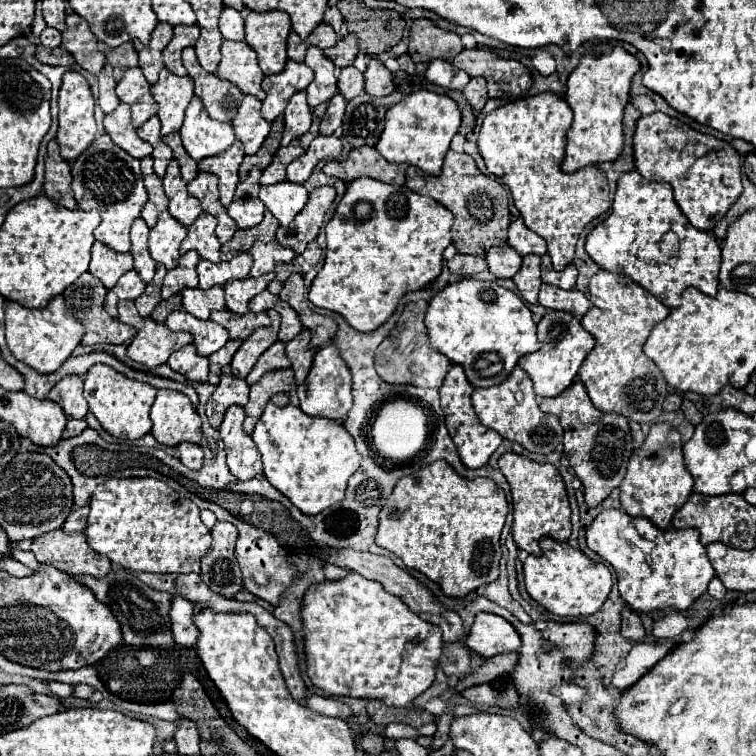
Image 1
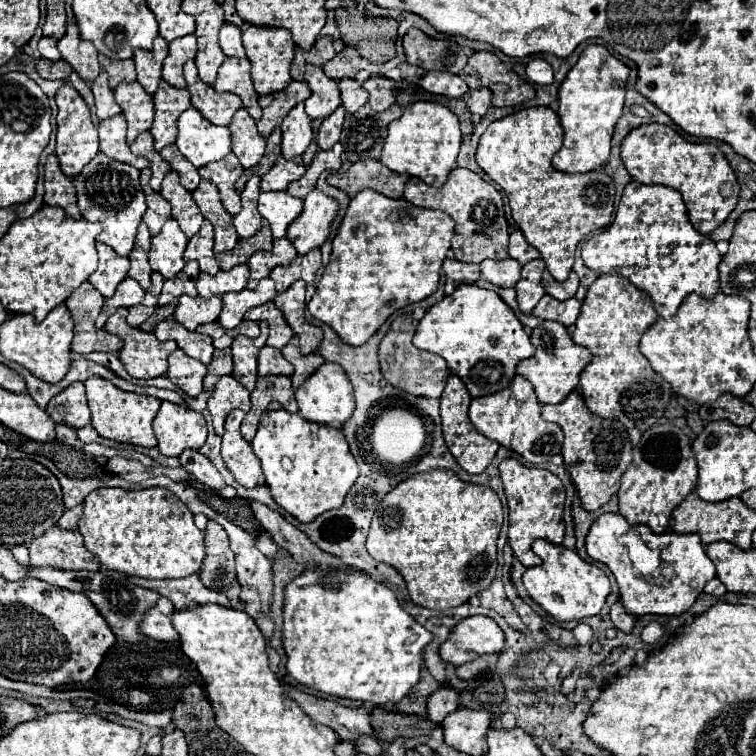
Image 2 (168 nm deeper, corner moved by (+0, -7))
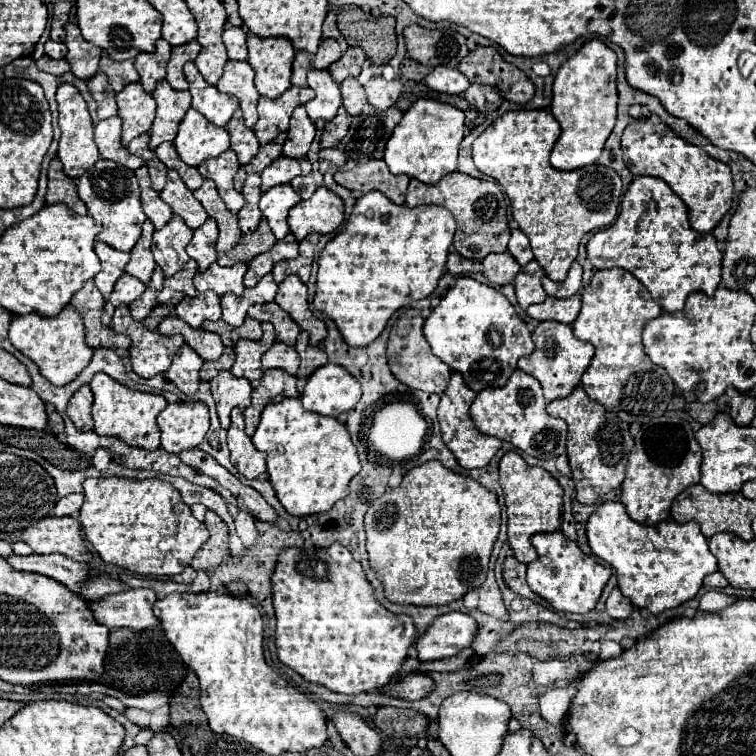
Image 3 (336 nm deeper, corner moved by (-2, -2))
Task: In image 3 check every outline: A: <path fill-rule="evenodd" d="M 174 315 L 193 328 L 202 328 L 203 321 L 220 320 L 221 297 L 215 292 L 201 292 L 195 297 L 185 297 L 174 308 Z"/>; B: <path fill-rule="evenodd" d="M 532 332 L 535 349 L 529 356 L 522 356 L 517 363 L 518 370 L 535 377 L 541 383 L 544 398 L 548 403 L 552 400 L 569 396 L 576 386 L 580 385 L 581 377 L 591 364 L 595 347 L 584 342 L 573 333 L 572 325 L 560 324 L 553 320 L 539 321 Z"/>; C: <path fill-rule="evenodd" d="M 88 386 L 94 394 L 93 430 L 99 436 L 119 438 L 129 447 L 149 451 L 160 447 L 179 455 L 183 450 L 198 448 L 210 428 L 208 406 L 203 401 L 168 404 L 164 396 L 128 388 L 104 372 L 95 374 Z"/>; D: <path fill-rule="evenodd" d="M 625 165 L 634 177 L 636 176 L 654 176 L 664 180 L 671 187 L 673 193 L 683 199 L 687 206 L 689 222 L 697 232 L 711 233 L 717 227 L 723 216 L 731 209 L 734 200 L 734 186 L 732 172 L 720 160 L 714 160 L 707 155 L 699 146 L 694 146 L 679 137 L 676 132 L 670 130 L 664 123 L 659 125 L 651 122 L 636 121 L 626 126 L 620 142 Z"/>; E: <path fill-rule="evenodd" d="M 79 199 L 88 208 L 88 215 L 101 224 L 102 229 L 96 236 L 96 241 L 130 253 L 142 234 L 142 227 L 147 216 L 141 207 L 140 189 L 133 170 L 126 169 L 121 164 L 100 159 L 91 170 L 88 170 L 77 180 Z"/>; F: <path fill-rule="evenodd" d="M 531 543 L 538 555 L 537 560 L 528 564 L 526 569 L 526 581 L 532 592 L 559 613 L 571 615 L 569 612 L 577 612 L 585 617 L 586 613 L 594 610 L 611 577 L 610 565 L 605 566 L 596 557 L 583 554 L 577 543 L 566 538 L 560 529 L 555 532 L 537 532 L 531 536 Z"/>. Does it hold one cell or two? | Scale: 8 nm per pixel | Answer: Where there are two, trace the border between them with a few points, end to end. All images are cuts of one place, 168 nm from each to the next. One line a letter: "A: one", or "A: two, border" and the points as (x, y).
A: one
B: one
C: two, border (168, 404), (155, 418), (159, 430), (160, 447)
D: one
E: one
F: one

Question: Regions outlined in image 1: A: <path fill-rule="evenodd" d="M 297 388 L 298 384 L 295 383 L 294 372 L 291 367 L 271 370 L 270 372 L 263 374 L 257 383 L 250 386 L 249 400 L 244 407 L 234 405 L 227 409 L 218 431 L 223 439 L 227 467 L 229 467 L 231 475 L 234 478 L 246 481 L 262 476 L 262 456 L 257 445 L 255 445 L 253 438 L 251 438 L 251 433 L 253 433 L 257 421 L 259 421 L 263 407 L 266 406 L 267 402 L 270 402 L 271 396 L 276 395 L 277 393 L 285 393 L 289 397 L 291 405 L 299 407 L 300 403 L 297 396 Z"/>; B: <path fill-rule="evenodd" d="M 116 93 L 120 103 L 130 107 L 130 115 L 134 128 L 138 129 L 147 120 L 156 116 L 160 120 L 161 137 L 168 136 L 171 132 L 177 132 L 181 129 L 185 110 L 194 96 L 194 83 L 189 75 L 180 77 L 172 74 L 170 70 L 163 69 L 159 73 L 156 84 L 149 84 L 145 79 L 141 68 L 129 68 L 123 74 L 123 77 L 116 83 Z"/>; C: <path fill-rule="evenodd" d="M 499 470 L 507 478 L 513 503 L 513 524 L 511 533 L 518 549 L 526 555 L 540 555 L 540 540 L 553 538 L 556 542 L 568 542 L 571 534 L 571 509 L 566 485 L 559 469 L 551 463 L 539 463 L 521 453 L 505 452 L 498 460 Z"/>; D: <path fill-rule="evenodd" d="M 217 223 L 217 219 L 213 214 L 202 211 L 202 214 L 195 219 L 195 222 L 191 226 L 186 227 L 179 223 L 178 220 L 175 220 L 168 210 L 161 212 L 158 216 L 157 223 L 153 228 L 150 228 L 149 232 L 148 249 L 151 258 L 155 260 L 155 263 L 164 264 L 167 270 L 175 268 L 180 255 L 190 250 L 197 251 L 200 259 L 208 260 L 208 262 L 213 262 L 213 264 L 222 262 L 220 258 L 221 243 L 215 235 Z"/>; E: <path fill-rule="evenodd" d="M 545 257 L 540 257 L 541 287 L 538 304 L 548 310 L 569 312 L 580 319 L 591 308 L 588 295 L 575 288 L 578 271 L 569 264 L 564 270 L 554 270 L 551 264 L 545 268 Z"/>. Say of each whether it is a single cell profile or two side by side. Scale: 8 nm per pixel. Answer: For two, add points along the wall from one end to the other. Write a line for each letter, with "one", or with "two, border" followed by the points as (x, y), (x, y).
A: two, border (244, 407), (245, 416), (241, 427), (250, 435)
B: two, border (152, 85), (150, 92), (157, 104), (156, 114)
C: one
D: two, border (188, 227), (186, 235), (178, 248), (180, 254)
E: two, border (542, 283), (556, 285), (563, 289), (574, 287)

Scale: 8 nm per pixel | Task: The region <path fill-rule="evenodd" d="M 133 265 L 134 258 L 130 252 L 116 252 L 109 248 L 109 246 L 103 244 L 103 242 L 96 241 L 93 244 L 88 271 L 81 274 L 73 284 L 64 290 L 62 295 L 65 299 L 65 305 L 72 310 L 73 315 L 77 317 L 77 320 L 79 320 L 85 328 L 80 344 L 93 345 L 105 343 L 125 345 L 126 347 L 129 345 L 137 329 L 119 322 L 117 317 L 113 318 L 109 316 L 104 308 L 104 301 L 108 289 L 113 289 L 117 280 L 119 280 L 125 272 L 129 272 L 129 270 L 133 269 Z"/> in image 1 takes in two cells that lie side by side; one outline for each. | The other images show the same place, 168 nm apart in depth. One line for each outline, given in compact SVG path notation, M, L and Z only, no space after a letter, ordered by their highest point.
M96 241L92 246L88 272L101 280L105 288L113 289L117 280L133 269L133 265L134 258L130 252L116 252L103 242Z
M88 271L81 274L73 284L64 290L63 295L65 299L65 305L72 310L73 315L77 317L77 320L85 328L84 335L80 344L93 345L98 343L114 344L114 345L129 345L130 340L133 339L137 329L133 326L128 326L117 320L117 317L113 318L107 314L104 308L104 301L108 288L105 288L98 280L97 277L93 277Z

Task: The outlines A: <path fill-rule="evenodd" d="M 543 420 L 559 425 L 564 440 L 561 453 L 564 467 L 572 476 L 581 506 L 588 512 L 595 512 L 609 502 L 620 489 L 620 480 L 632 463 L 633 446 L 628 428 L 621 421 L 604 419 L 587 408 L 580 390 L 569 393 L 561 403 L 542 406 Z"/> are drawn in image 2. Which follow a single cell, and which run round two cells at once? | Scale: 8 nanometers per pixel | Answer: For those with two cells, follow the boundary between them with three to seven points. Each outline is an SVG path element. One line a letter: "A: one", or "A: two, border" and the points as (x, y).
A: one

